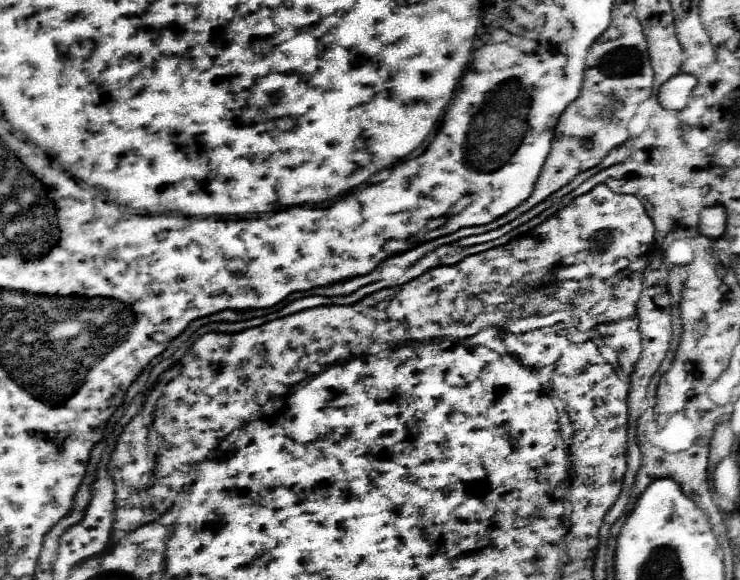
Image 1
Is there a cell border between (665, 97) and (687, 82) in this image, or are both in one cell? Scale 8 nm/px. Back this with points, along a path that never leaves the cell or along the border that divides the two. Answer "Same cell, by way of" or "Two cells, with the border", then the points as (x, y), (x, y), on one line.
Same cell, by way of (678, 95)

